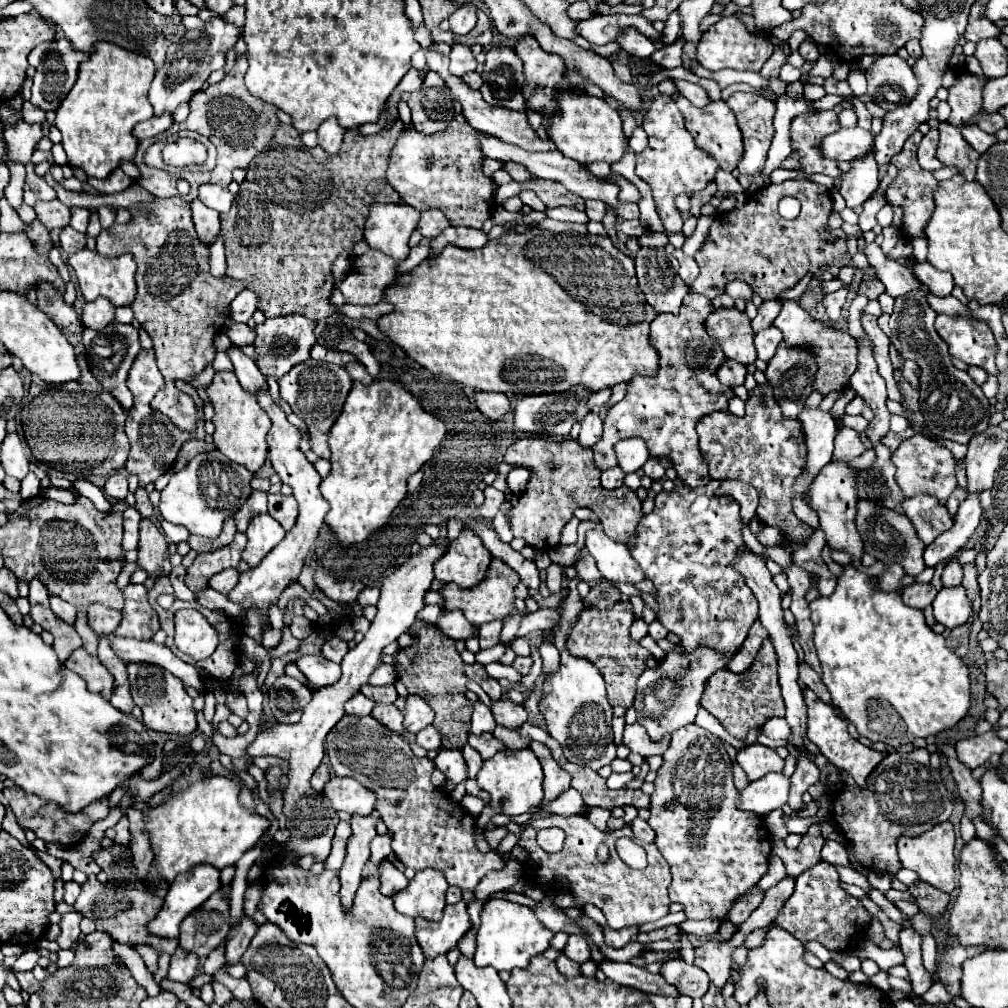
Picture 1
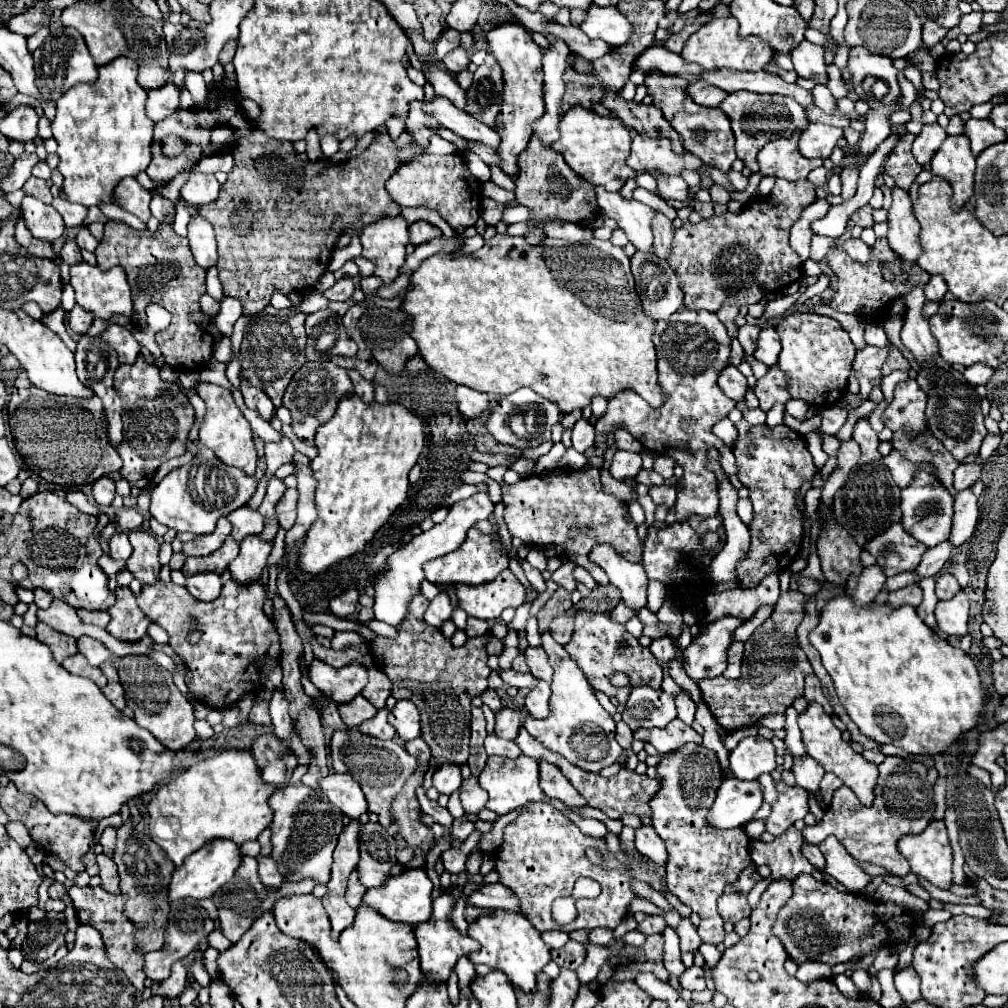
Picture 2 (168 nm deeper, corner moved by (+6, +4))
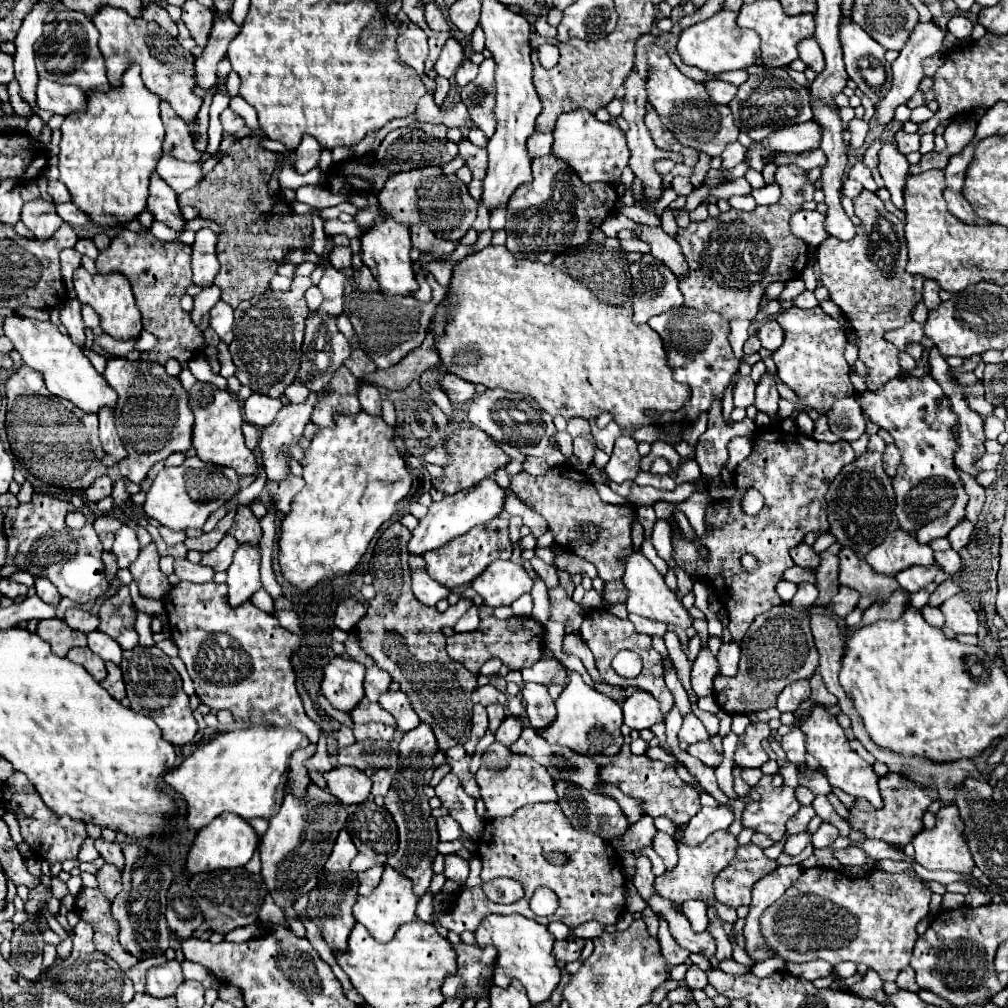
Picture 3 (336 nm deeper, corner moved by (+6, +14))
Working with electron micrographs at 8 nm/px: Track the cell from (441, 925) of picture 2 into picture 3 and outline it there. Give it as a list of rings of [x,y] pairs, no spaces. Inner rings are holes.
[[[460,944],[454,946],[458,954],[458,974],[448,976],[442,994],[446,998],[488,998],[490,988],[494,986],[494,968],[496,968],[496,948],[480,948],[480,946],[468,946]]]

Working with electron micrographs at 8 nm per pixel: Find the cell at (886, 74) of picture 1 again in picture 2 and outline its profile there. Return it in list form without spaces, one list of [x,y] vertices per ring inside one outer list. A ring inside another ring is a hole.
[[[856,46],[856,48],[850,50],[848,68],[852,72],[852,84],[854,84],[854,88],[860,90],[862,98],[866,98],[866,94],[862,94],[862,82],[864,82],[866,76],[880,78],[890,88],[888,98],[880,100],[878,104],[886,104],[886,100],[890,100],[890,104],[892,104],[892,100],[898,98],[898,94],[900,94],[900,90],[898,90],[898,70],[894,68],[892,58],[882,56],[882,54],[872,54],[868,48]]]

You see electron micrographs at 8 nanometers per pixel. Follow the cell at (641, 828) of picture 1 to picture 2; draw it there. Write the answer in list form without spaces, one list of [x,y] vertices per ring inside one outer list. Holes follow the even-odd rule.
[[[640,826],[636,828],[636,840],[634,840],[636,848],[640,852],[644,852],[646,856],[652,856],[652,860],[656,860],[658,864],[666,862],[666,848],[664,842],[660,840],[660,836],[656,836],[652,826]]]

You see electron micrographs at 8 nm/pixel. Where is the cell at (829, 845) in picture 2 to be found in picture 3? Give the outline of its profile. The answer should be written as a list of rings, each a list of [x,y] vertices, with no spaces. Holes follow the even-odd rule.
[[[822,824],[812,836],[812,844],[814,844],[814,848],[828,848],[828,846],[832,846],[832,842],[836,838],[838,838],[838,830],[830,824]]]

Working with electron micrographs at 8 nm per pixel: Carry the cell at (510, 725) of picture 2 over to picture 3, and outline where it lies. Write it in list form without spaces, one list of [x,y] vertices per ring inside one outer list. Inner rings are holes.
[[[506,716],[506,720],[500,724],[498,732],[496,732],[496,740],[500,744],[504,744],[506,748],[512,746],[512,742],[516,742],[520,738],[522,732],[522,722],[516,716]]]

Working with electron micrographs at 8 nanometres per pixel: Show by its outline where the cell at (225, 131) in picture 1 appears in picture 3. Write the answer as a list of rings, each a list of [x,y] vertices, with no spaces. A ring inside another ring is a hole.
[[[166,102],[160,104],[160,110],[162,110],[164,128],[166,128],[162,150],[166,154],[180,158],[182,162],[191,163],[199,160],[202,153],[195,149],[190,130],[182,122],[182,118],[178,118],[176,112]]]

